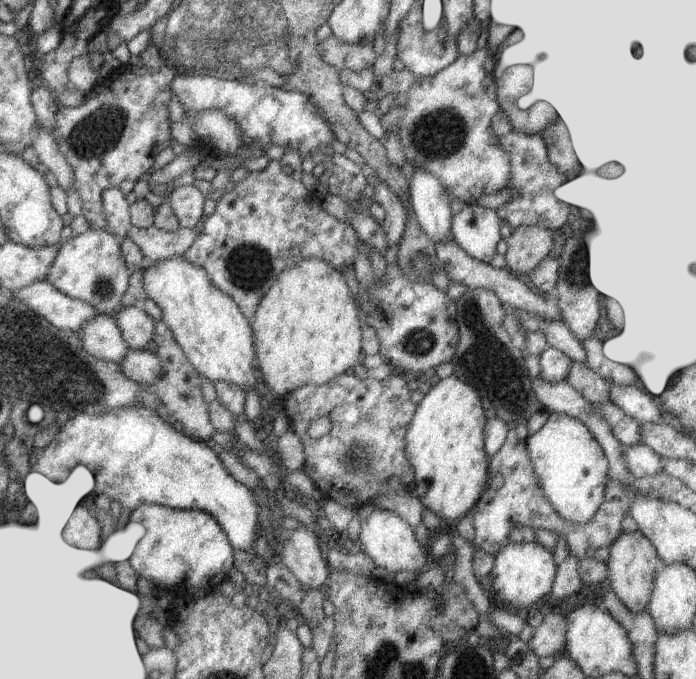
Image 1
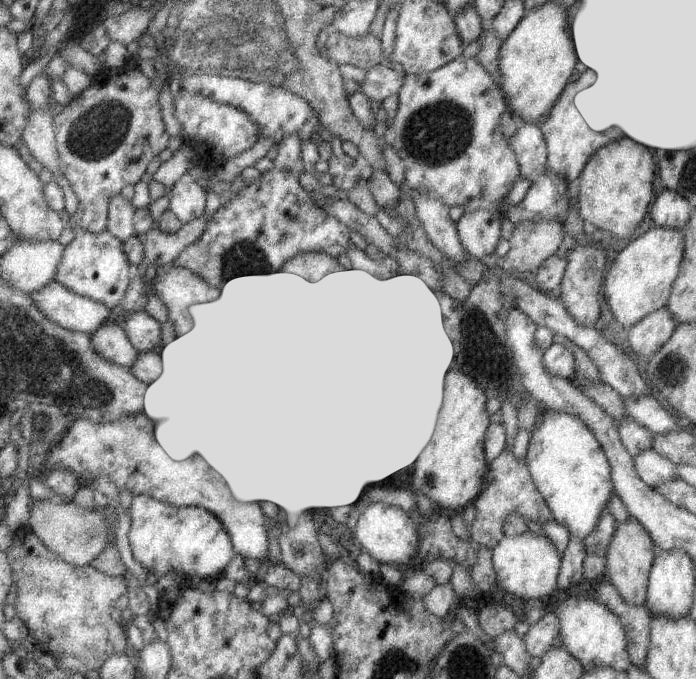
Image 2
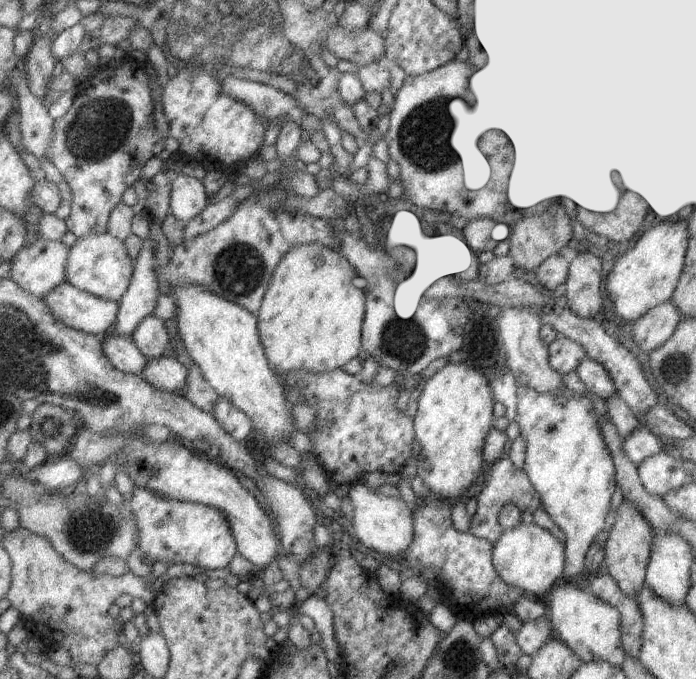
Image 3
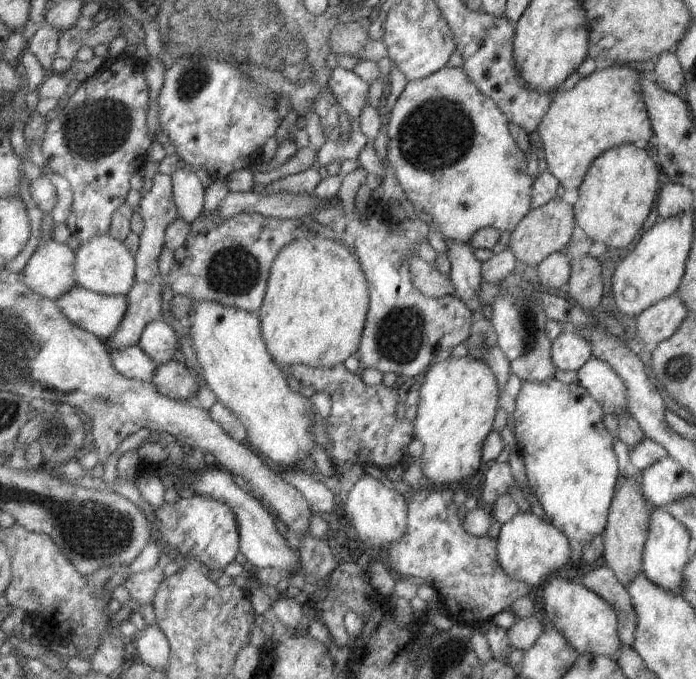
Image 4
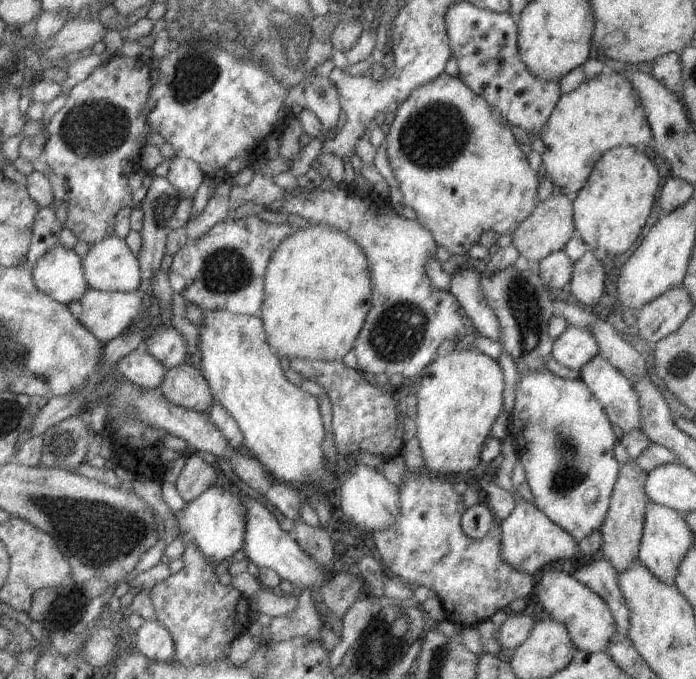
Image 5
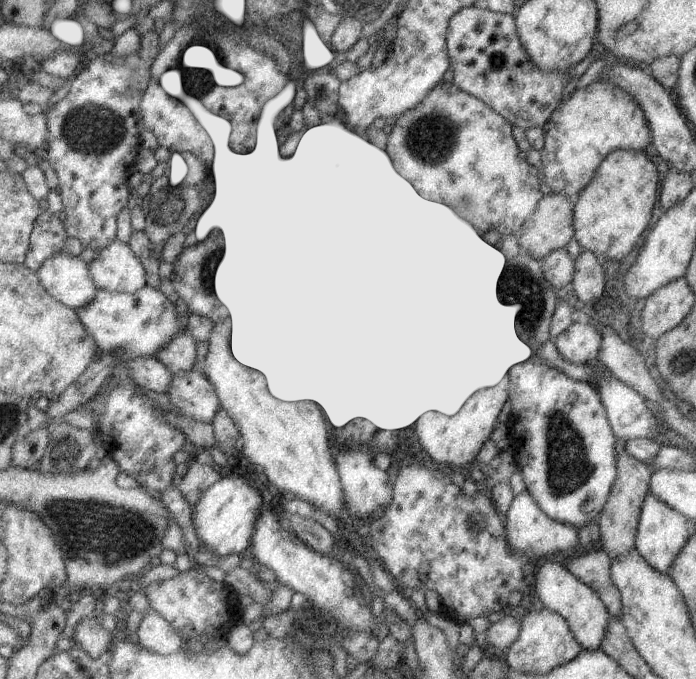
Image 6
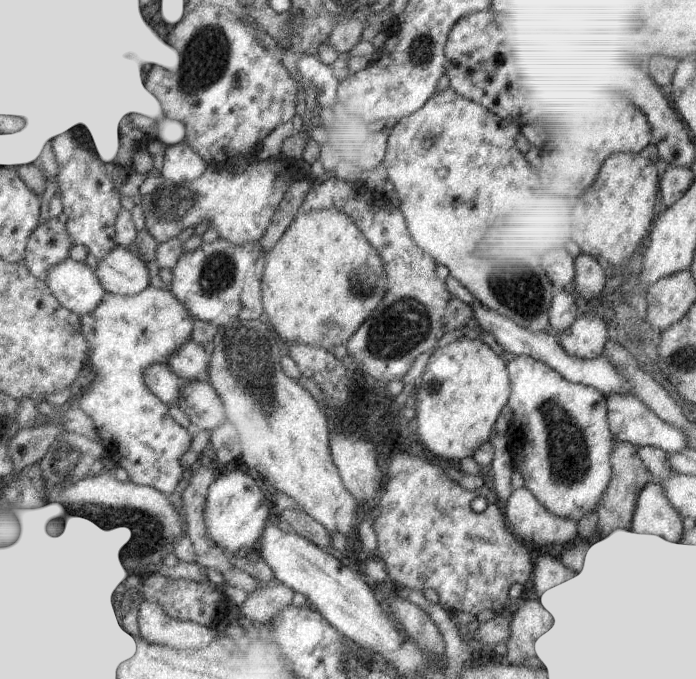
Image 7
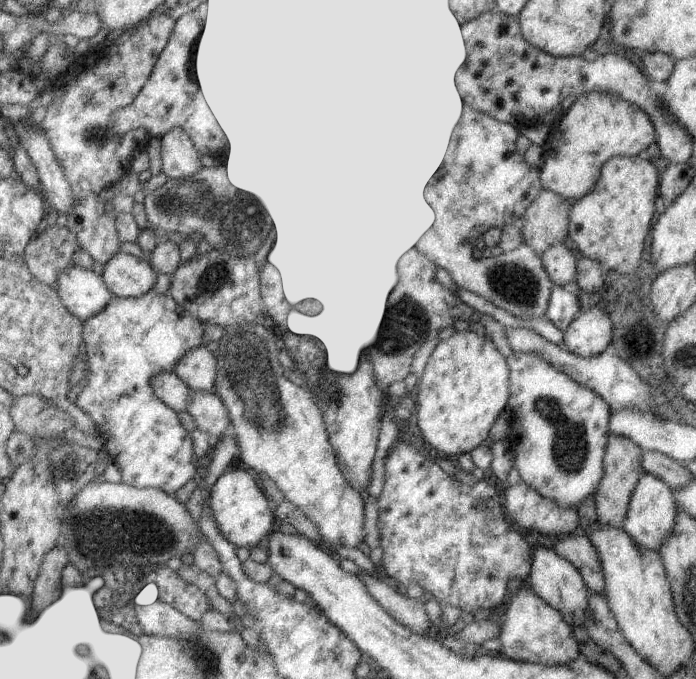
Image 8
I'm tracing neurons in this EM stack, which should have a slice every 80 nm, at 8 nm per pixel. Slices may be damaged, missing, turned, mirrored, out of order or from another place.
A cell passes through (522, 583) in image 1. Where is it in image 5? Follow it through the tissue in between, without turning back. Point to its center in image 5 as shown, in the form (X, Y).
(529, 541)

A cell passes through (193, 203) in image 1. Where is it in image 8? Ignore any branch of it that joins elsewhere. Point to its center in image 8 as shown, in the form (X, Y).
(179, 160)

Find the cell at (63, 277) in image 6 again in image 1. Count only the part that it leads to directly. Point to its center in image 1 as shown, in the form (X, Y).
(13, 266)

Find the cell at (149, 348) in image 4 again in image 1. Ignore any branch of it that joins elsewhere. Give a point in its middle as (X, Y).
(137, 329)

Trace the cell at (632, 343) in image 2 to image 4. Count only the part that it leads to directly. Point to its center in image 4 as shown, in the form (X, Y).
(655, 324)

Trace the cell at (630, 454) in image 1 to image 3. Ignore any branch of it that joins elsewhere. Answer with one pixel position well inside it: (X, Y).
(658, 474)

